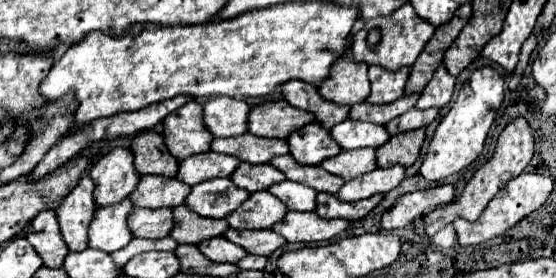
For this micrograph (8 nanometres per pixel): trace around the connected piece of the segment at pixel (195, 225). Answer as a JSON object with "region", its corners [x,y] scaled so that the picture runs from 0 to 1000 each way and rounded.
{"region":[[[335,734],[313,748],[313,820],[309,820],[309,856],[320,878],[356,878],[363,863],[374,863],[381,849],[399,849],[403,827],[410,827],[406,791],[385,791],[385,784],[367,784],[345,763]]]}

